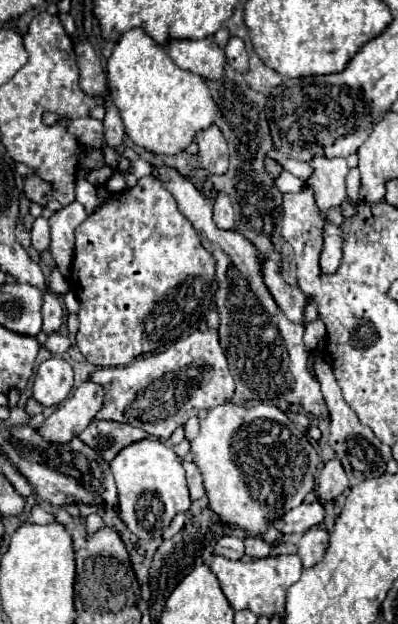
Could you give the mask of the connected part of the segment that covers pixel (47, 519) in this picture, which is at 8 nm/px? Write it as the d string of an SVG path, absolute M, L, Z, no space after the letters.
M36 504L33 507L32 512L27 521L29 523L46 525L49 523L53 523L54 520L54 515L44 511L39 504Z

